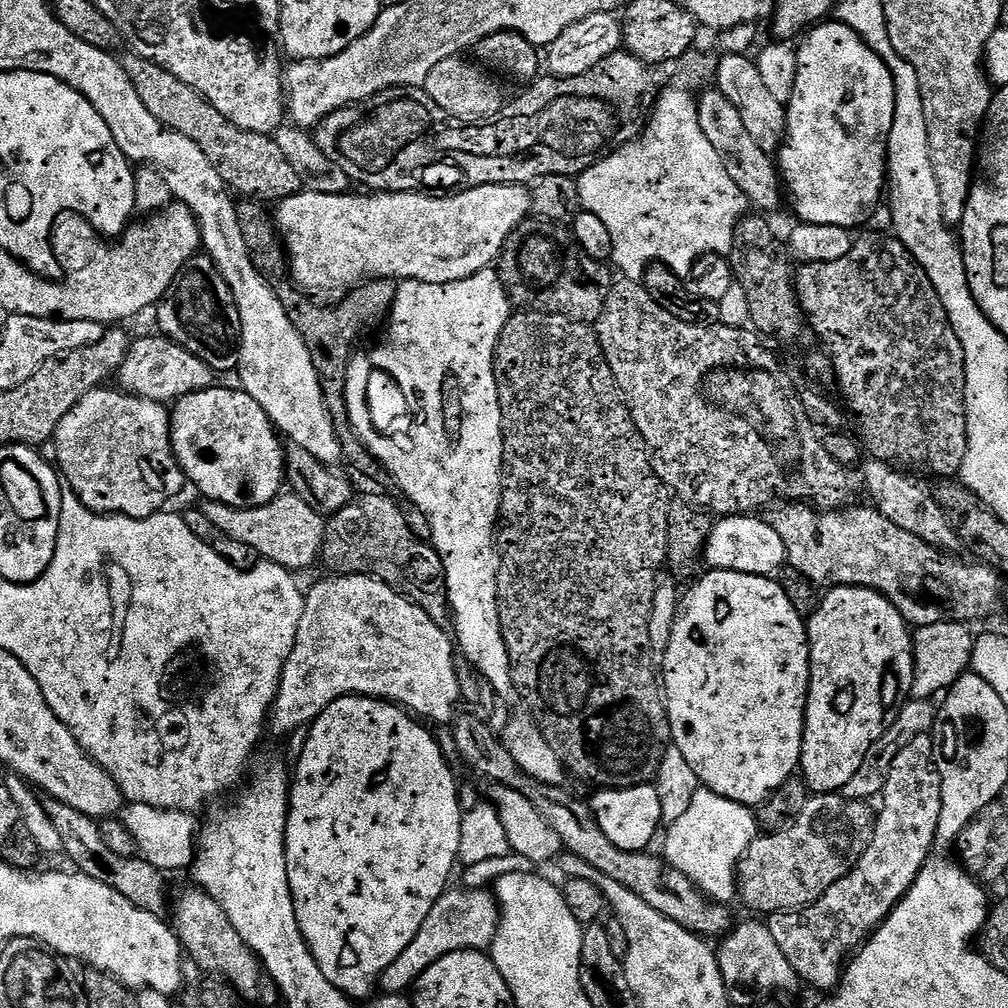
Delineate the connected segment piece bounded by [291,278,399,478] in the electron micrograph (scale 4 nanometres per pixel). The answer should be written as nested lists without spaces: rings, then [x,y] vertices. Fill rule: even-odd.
[[[393,278],[364,281],[363,284],[352,288],[343,299],[345,301],[337,307],[312,304],[306,310],[300,310],[297,314],[295,312],[291,315],[294,327],[305,342],[314,362],[314,368],[320,377],[326,405],[333,418],[336,436],[343,453],[343,461],[348,462],[358,473],[368,478],[376,477],[382,470],[379,465],[376,465],[375,456],[356,434],[356,429],[349,417],[348,404],[345,401],[345,386],[350,368],[348,364],[356,338],[371,321],[381,323],[387,317],[397,298],[398,288],[399,283]]]

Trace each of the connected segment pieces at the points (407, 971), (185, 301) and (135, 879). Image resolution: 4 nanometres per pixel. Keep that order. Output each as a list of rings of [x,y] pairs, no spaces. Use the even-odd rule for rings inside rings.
[[[460,888],[457,892],[449,890],[432,907],[410,946],[406,946],[400,957],[380,975],[379,987],[388,994],[407,993],[421,974],[438,962],[438,958],[455,952],[491,949],[499,928],[500,906],[491,891],[479,892],[476,888]]]
[[[197,254],[189,258],[155,312],[160,319],[159,331],[169,340],[181,344],[187,352],[202,358],[202,362],[214,370],[233,367],[234,337],[238,332],[237,306],[209,255]]]
[[[51,798],[45,799],[43,806],[62,838],[66,856],[77,864],[75,867],[83,875],[110,886],[110,890],[118,890],[118,894],[122,894],[122,898],[126,898],[134,906],[144,908],[148,912],[163,913],[164,896],[160,891],[163,890],[164,884],[160,881],[161,869],[150,866],[150,862],[135,855],[123,856],[120,852],[112,852],[111,846],[100,837],[100,824],[86,814]]]

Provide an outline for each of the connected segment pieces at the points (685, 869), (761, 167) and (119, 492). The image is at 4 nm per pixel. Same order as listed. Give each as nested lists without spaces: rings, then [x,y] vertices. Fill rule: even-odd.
[[[701,787],[684,812],[672,824],[664,840],[662,856],[672,867],[684,873],[705,896],[727,905],[738,896],[738,869],[748,847],[758,838],[758,816],[749,805],[722,798]]]
[[[711,90],[704,97],[702,95],[699,97],[698,107],[702,130],[706,134],[710,146],[714,146],[714,150],[718,150],[718,154],[724,159],[724,165],[730,178],[734,178],[737,186],[744,191],[749,205],[756,207],[757,204],[760,208],[778,207],[780,192],[782,196],[782,182],[777,167],[774,165],[773,157],[771,160],[768,157],[771,155],[766,151],[763,143],[747,133],[735,106],[721,92]]]
[[[101,386],[94,392],[88,392],[78,402],[78,406],[70,414],[66,414],[66,418],[60,424],[60,427],[54,437],[56,444],[56,456],[60,459],[58,463],[59,471],[62,473],[63,479],[66,481],[67,487],[76,493],[82,503],[91,510],[101,514],[115,514],[117,516],[129,516],[135,520],[145,520],[161,511],[186,485],[186,477],[184,469],[180,466],[180,461],[176,459],[175,452],[172,451],[172,422],[170,412],[161,401],[147,400],[141,396],[131,395],[123,390],[115,390],[111,392],[108,386]]]

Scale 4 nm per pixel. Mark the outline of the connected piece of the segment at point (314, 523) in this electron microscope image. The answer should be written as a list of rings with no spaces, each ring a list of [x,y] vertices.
[[[281,494],[269,504],[257,508],[231,508],[217,500],[208,500],[202,508],[206,518],[234,542],[254,546],[257,557],[289,570],[308,568],[321,559],[324,550],[325,517],[315,512],[295,494]]]

